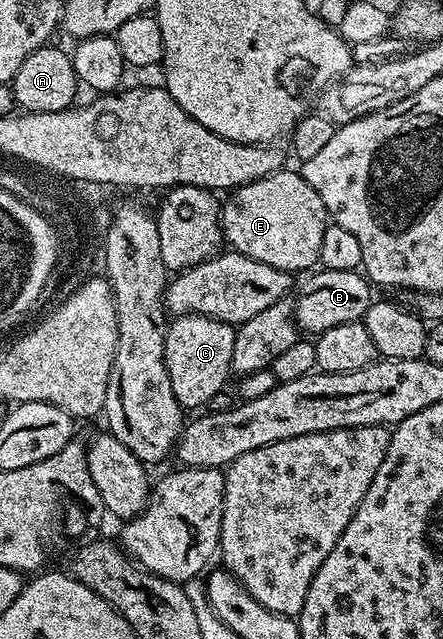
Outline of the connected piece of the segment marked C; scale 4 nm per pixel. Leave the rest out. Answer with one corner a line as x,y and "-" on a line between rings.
180,315
169,320
164,357
172,393
176,393
176,401
183,409
205,408
212,396
227,386
226,378
232,375
234,332
231,324
207,315

